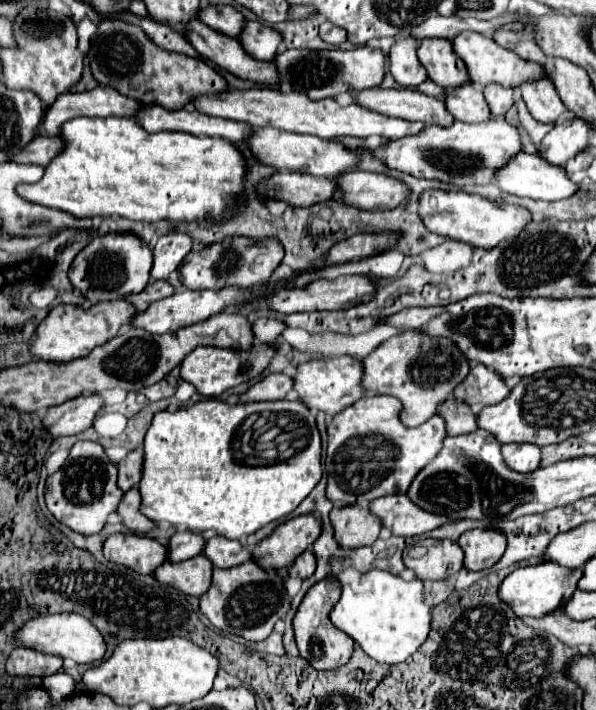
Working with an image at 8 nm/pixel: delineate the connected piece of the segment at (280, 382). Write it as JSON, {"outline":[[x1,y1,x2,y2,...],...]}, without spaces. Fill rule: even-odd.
{"outline":[[271,373,271,375,267,375,267,377,263,377,261,381,257,381,255,385,251,385,251,387,241,395,241,403,285,399,287,393,291,391,291,387,293,387,291,377,287,377,287,375,283,375,283,373]]}

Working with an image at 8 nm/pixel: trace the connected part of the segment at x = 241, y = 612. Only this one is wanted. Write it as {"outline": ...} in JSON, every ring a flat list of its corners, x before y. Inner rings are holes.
{"outline":[[253,561,229,569,213,569,211,587,199,597,199,611,225,633,241,635,247,641,263,641,273,625,287,613,289,599,277,571,263,571]]}

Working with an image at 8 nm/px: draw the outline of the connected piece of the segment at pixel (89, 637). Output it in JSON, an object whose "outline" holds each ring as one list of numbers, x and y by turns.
{"outline":[[57,613,57,615,41,615,41,617,33,617,31,621,27,621,23,625,23,629,15,631,15,641,21,643,21,647,29,647,35,649,39,653,49,653,49,655,59,655,63,659,73,659,75,663,93,663,99,661,105,655,105,641,101,637,101,633,95,629,95,625,91,625,91,621,87,621,83,615,79,613]]}

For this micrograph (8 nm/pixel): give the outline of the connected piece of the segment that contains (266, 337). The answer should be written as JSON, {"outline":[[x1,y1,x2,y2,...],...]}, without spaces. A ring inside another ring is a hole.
{"outline":[[257,319,253,323,253,333,255,333,257,341,273,343,285,331,285,327,287,325,283,321,279,321,279,319]]}

